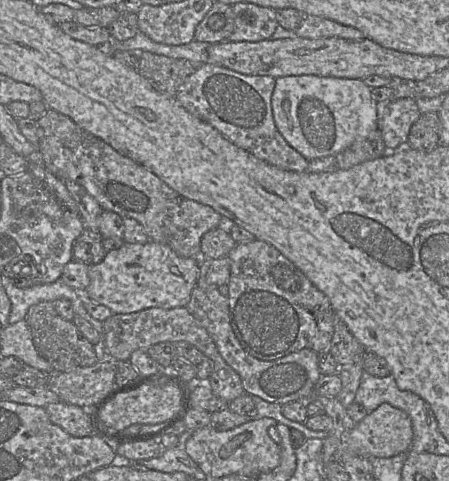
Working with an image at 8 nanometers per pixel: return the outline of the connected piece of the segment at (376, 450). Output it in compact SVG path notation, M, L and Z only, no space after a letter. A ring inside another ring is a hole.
M382 403L374 411L369 412L345 436L346 449L365 458L389 458L407 452L412 440L413 427L410 416L388 403Z

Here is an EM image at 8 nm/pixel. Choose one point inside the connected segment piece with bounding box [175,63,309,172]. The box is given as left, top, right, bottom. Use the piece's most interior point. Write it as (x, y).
(238, 106)

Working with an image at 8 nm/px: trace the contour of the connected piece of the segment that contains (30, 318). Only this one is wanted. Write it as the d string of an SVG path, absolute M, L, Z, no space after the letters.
M53 301L32 305L25 320L30 328L32 341L39 354L49 361L55 372L70 371L77 367L92 366L98 362L92 345L72 321L65 320L56 311Z

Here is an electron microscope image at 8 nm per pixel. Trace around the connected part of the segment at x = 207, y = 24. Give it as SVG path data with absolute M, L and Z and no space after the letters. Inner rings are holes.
M215 1L195 29L194 40L209 44L227 41L234 29L232 5Z

